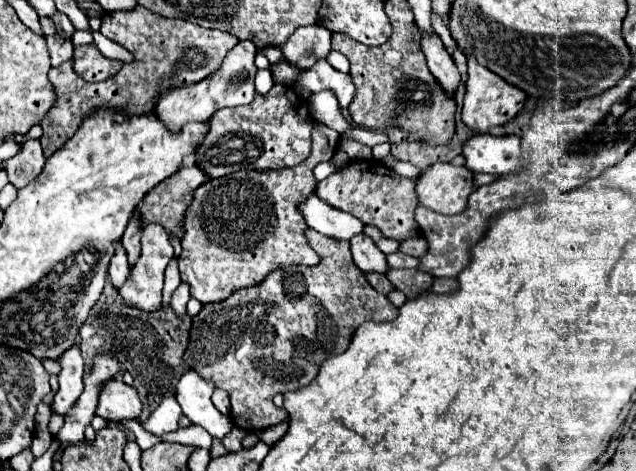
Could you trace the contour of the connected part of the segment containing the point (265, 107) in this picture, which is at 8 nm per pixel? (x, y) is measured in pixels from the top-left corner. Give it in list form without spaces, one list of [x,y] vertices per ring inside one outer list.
[[[273,84],[267,94],[255,92],[253,102],[223,108],[213,114],[209,132],[195,152],[197,166],[211,178],[227,176],[237,170],[271,170],[301,164],[311,152],[313,118],[305,100],[283,84]]]

